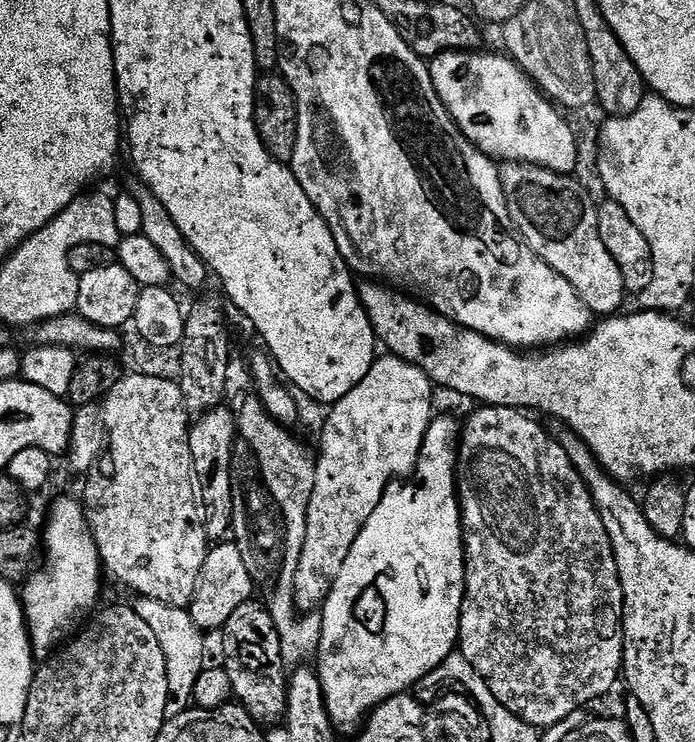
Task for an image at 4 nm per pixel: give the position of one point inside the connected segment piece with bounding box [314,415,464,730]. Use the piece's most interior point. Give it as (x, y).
(393, 615)

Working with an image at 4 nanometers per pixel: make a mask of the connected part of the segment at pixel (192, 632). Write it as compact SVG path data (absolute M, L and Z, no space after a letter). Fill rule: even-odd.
M137 597L132 607L150 630L153 630L162 648L162 654L165 655L168 692L165 719L172 719L187 711L195 697L196 685L201 681L206 666L204 665L205 635L193 622L187 609L170 607L169 604L144 597Z

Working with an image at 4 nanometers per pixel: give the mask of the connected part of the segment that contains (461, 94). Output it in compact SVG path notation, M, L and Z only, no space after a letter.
M484 51L444 52L441 56L431 57L428 64L434 90L444 104L444 111L456 124L459 135L469 145L472 143L476 147L473 149L479 155L487 156L489 161L537 164L563 176L573 175L580 164L580 148L576 145L575 130L564 121L565 113L529 80L527 72L515 60L504 54L495 56Z

